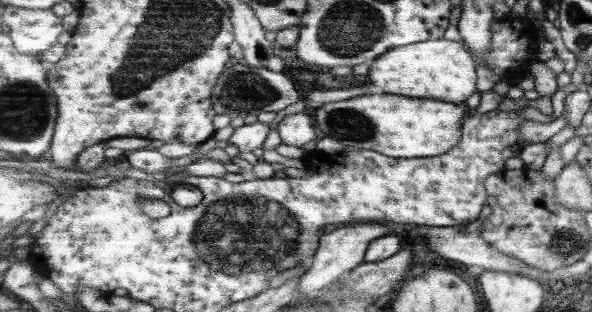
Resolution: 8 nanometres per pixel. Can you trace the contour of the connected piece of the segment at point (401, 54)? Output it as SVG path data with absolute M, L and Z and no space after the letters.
M437 39L415 43L389 51L377 59L370 69L375 85L391 95L411 95L415 99L439 99L447 103L465 104L479 92L477 63L462 42Z

